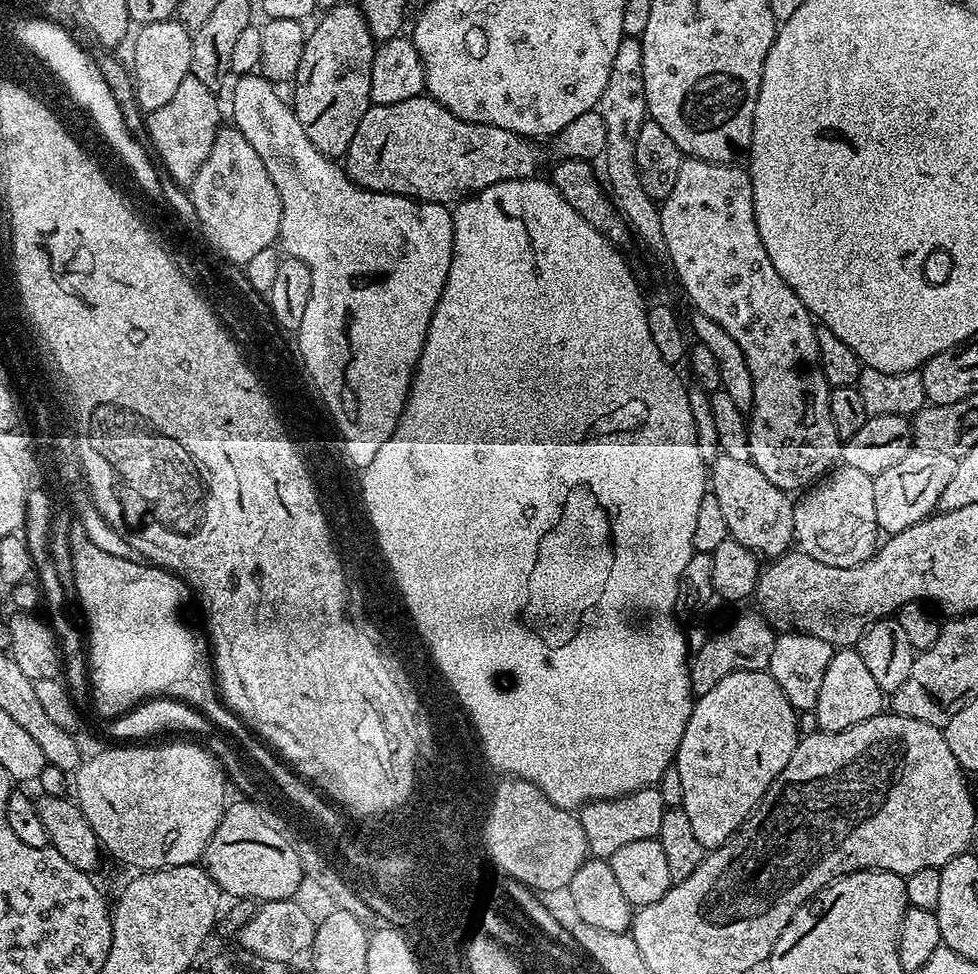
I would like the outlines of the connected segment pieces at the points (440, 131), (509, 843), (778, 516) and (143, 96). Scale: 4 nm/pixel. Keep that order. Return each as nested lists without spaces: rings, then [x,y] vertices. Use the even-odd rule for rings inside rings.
[[[421,94],[414,98],[406,98],[406,102],[390,102],[389,104],[372,104],[369,106],[362,122],[358,122],[358,130],[354,130],[354,138],[346,153],[346,161],[348,160],[346,171],[358,187],[369,188],[372,192],[389,192],[399,196],[410,196],[414,200],[425,200],[426,202],[452,206],[467,197],[475,196],[476,193],[486,190],[490,186],[494,186],[499,180],[527,180],[535,177],[537,175],[536,167],[540,164],[540,152],[532,144],[535,143],[529,137],[519,136],[510,130],[502,130],[498,126],[466,122],[462,118],[450,114],[450,110],[446,110],[446,106],[442,106],[431,96]]]
[[[505,784],[500,789],[496,807],[487,821],[487,839],[496,860],[515,873],[518,882],[540,894],[556,894],[567,889],[590,856],[579,815],[556,811],[528,784]]]
[[[723,454],[710,464],[710,491],[718,498],[718,507],[726,517],[731,539],[756,553],[761,558],[783,556],[793,547],[795,537],[794,500],[783,492],[751,460],[730,458]]]
[[[176,18],[139,25],[137,32],[140,33],[132,44],[130,71],[132,85],[136,87],[136,101],[140,104],[141,113],[147,114],[158,110],[158,106],[166,106],[177,92],[182,78],[190,75],[192,32]]]

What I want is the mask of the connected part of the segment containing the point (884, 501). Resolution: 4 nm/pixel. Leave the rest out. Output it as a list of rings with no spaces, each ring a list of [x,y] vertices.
[[[916,448],[901,458],[895,466],[882,470],[882,474],[872,477],[874,488],[874,509],[877,526],[884,534],[901,532],[937,511],[942,490],[950,478],[954,478],[957,457],[950,454],[934,454],[930,450]]]

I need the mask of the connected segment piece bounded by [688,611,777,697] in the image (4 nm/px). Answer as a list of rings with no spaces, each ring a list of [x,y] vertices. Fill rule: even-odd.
[[[744,612],[733,624],[728,624],[717,632],[713,631],[702,646],[702,650],[698,650],[691,657],[688,677],[692,683],[693,697],[706,694],[706,690],[714,690],[714,686],[718,686],[718,682],[722,682],[726,674],[762,672],[767,669],[770,653],[774,651],[777,633],[763,615],[753,612]]]

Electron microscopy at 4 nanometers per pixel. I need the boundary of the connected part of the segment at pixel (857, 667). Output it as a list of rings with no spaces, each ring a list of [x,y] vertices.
[[[844,646],[833,651],[830,666],[826,666],[826,675],[822,678],[822,687],[818,690],[818,702],[814,709],[818,718],[818,729],[822,732],[841,732],[858,722],[881,715],[886,704],[886,693],[874,682],[866,662],[856,652],[855,647]]]

